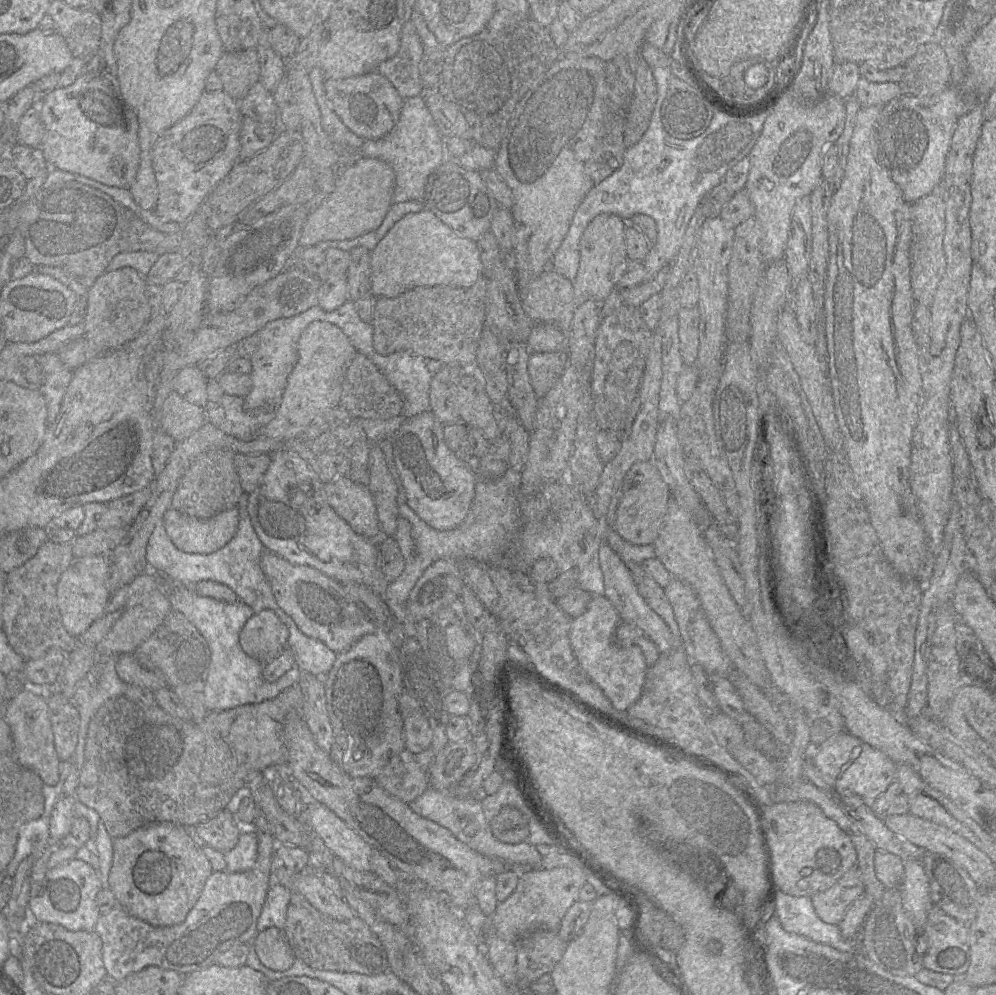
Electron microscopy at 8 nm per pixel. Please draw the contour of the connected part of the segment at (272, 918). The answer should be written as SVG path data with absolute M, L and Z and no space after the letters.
M272 882L257 921L257 932L269 927L283 928L292 891L279 882Z

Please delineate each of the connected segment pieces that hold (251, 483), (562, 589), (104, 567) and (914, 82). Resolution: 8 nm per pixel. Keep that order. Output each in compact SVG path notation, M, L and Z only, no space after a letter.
M235 454L235 469L240 478L242 489L251 493L259 485L272 460L271 454L242 455Z
M571 569L561 573L555 580L547 584L550 595L557 598L557 604L565 613L573 618L584 612L591 598L591 592L577 586L576 571Z
M109 554L74 558L63 572L57 585L57 604L62 623L69 634L79 637L103 612L111 597L106 587L111 561Z
M934 41L920 46L905 63L905 74L898 83L902 94L927 97L951 85L951 67L943 48Z

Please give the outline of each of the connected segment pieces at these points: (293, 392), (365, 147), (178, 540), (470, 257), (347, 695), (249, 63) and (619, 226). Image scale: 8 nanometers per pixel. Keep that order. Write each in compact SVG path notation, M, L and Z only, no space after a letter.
M314 321L302 332L297 352L298 359L288 377L276 416L259 431L263 436L282 441L295 438L316 416L339 405L345 371L358 351L338 326Z
M423 97L404 99L400 117L393 129L384 137L366 140L361 146L362 157L376 158L388 163L395 173L393 203L422 202L428 176L444 162L445 138L439 132Z
M234 507L209 519L198 519L168 508L163 521L177 548L187 553L209 554L223 548L235 536L239 510Z
M431 211L408 214L389 230L371 252L370 287L374 297L396 297L417 287L467 288L483 277L475 241L461 237Z
M373 623L374 632L361 637L348 650L337 653L335 663L323 679L333 729L333 744L329 754L333 762L352 777L375 778L393 756L405 750L403 720L399 712L399 698L404 688L399 648L389 638L386 625Z
M256 49L224 52L215 69L223 91L240 101L260 79L260 64Z
M600 214L596 216L584 230L579 242L579 268L573 280L573 293L577 305L587 300L594 300L601 303L614 289L617 279L621 273L621 265L627 258L625 247L626 221L613 214Z

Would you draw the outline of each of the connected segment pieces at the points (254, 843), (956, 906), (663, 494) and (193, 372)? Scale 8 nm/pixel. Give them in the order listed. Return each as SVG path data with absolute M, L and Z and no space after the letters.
M242 831L236 846L224 853L226 871L243 872L254 867L258 856L258 838L255 831Z
M925 852L921 864L928 877L932 905L939 907L945 914L970 926L975 920L979 906L979 888L962 866L950 858Z
M652 460L634 464L617 492L617 506L612 529L634 545L653 545L671 500L671 492Z
M190 365L179 370L174 378L173 388L187 401L205 407L208 402L208 378L198 369Z

